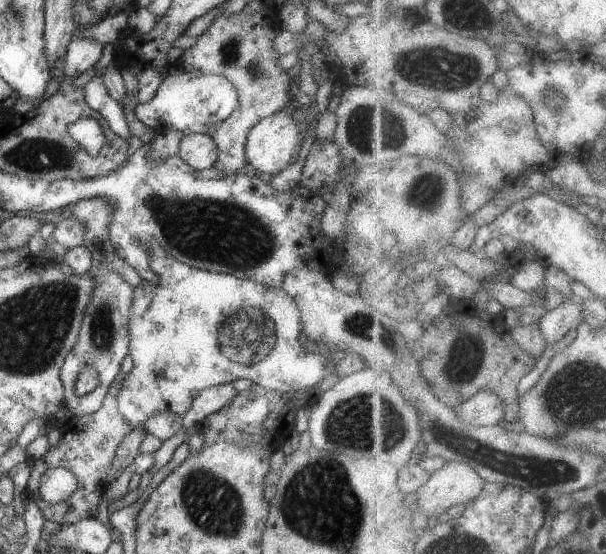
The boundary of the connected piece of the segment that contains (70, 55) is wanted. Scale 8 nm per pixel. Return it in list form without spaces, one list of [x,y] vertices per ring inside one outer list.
[[[73,37],[64,55],[66,74],[70,78],[76,79],[85,71],[96,67],[101,59],[104,47],[101,42],[91,38]]]

